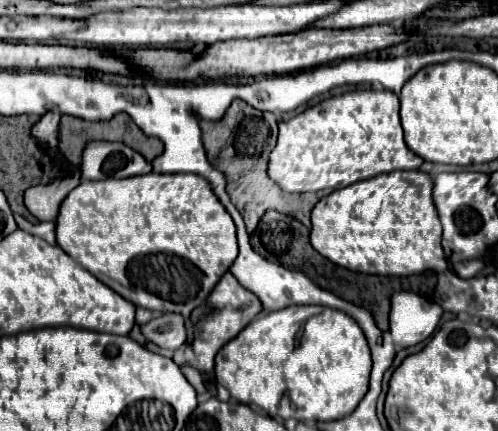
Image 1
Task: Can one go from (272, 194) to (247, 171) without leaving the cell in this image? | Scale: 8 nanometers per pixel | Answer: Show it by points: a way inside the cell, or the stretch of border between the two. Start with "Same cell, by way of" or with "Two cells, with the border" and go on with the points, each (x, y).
Same cell, by way of (257, 186)

